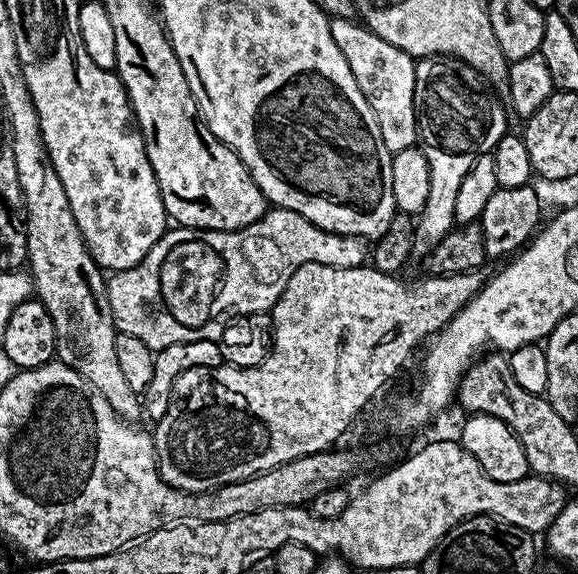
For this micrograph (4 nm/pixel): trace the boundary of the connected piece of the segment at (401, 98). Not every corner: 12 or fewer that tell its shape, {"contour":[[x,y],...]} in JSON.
{"contour":[[352,18],[339,53],[389,151],[417,138],[414,56]]}

